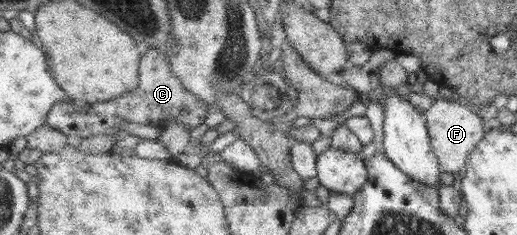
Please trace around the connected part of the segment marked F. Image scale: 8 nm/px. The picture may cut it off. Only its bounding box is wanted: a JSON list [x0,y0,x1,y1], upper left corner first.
[425,98,486,174]

